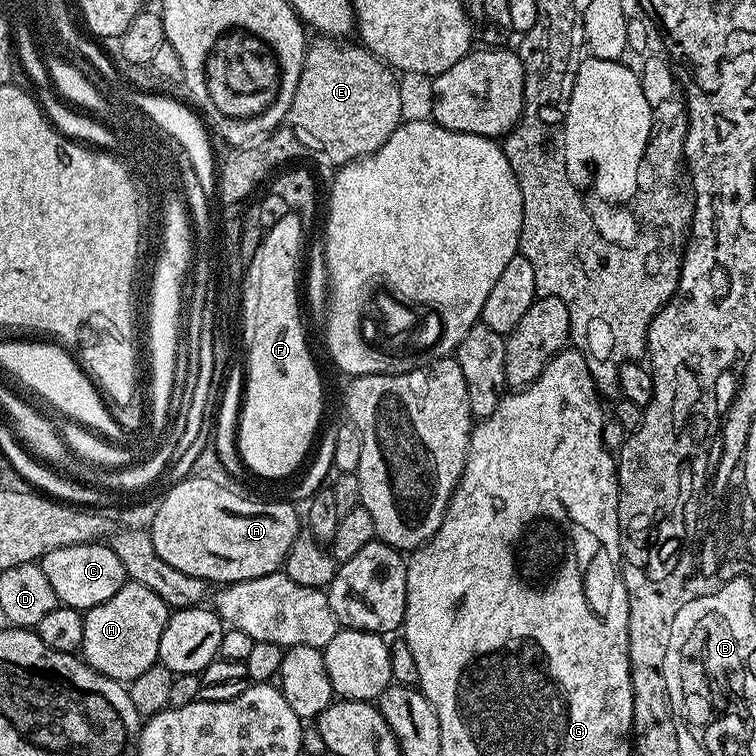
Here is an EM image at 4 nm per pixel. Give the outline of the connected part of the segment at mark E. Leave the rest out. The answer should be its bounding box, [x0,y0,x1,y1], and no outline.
[287,34,401,166]

